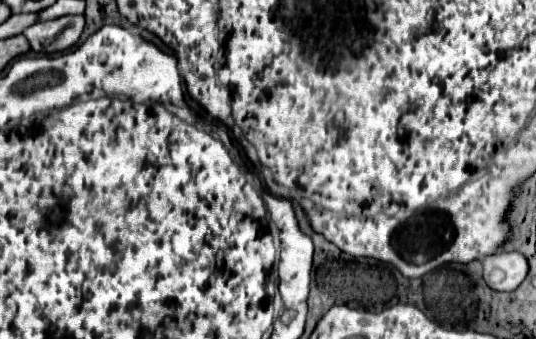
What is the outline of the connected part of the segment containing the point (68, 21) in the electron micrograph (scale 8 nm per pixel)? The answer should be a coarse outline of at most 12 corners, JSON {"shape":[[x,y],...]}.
{"shape":[[84,16],[38,22],[22,34],[34,52],[54,54],[76,44]]}

